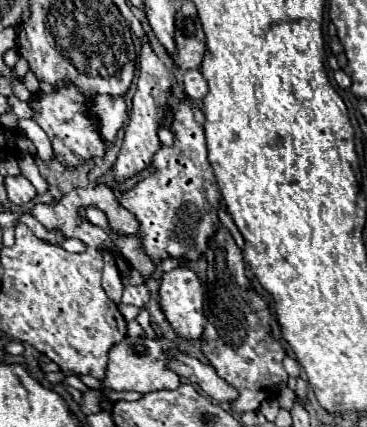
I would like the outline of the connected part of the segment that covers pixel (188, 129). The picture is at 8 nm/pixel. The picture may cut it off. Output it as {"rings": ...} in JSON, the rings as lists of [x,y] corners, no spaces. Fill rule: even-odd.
{"rings":[[[189,102],[179,104],[171,132],[175,136],[175,144],[171,148],[163,146],[153,156],[155,174],[139,182],[133,190],[121,194],[121,204],[137,216],[139,238],[145,252],[155,262],[167,256],[197,260],[207,250],[207,240],[215,234],[219,224],[219,188],[207,160],[203,128],[195,122]]]}

